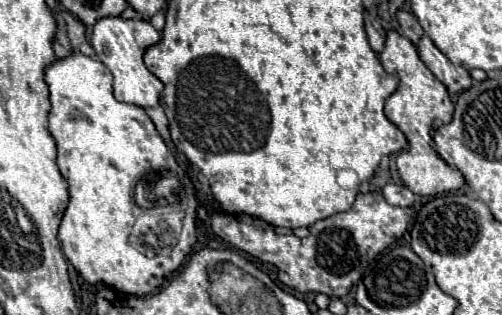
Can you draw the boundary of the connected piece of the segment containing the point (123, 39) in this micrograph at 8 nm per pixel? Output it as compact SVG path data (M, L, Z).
M105 17L93 25L91 45L99 57L99 61L113 73L113 93L117 101L131 103L143 109L157 107L159 95L163 91L163 83L145 67L143 55L145 51L159 43L161 35L153 29L149 21L143 19L121 19L121 17Z

